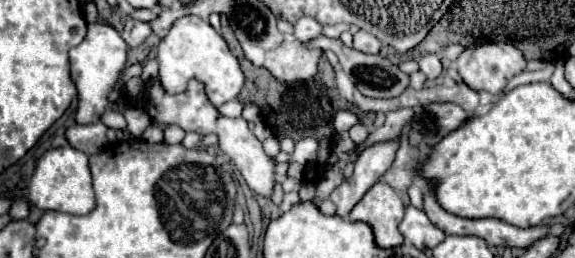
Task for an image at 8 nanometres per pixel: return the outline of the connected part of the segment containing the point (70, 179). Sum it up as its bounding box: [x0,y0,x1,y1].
[29,147,95,215]

